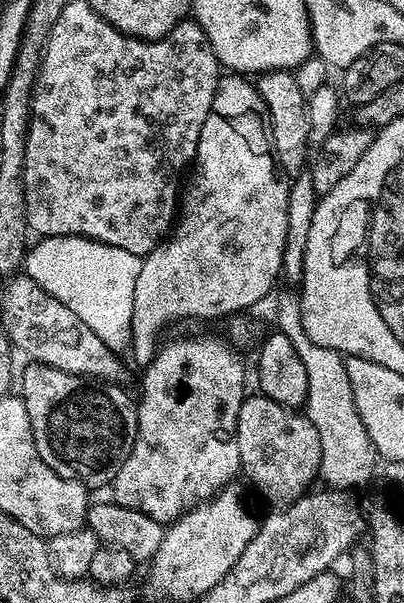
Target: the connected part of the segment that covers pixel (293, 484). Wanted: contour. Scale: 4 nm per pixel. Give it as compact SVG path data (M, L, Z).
M260 392L251 393L240 404L240 416L236 420L236 440L242 461L241 473L258 482L262 494L270 504L289 504L301 498L315 485L321 468L321 446L319 433L305 413L297 409L281 406L276 400L266 398Z

